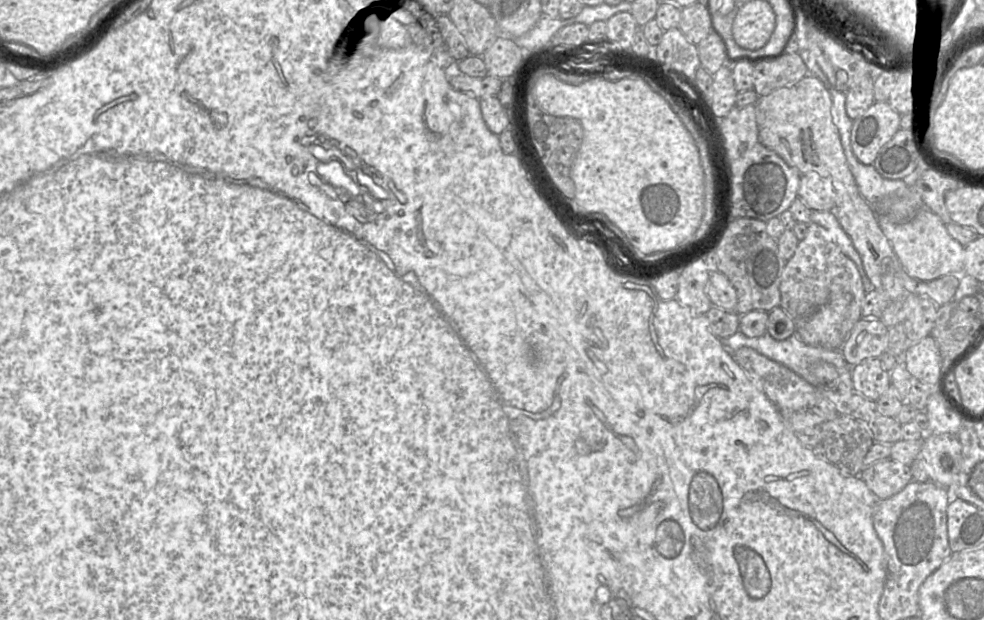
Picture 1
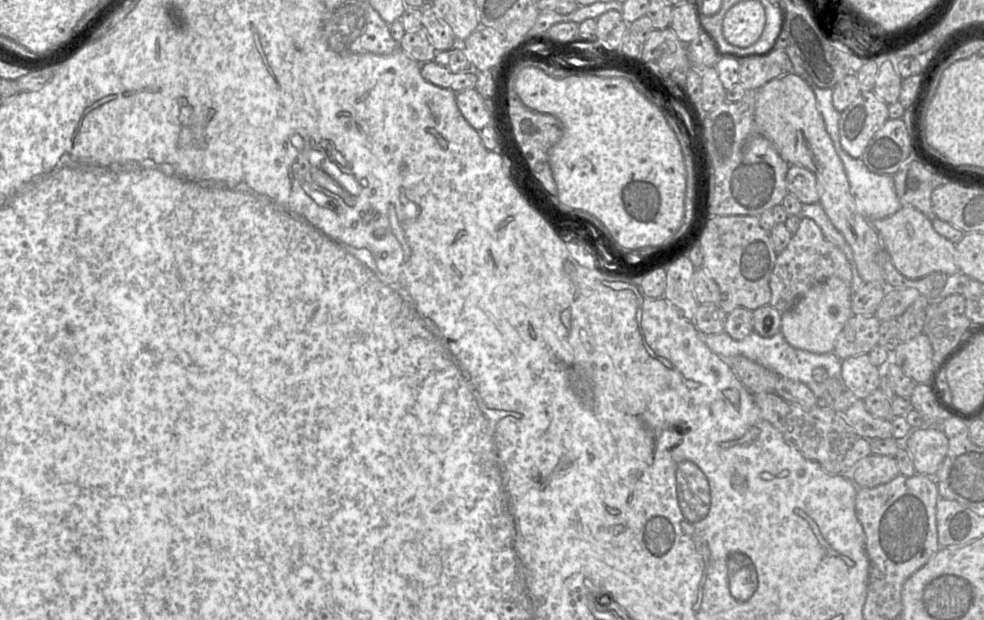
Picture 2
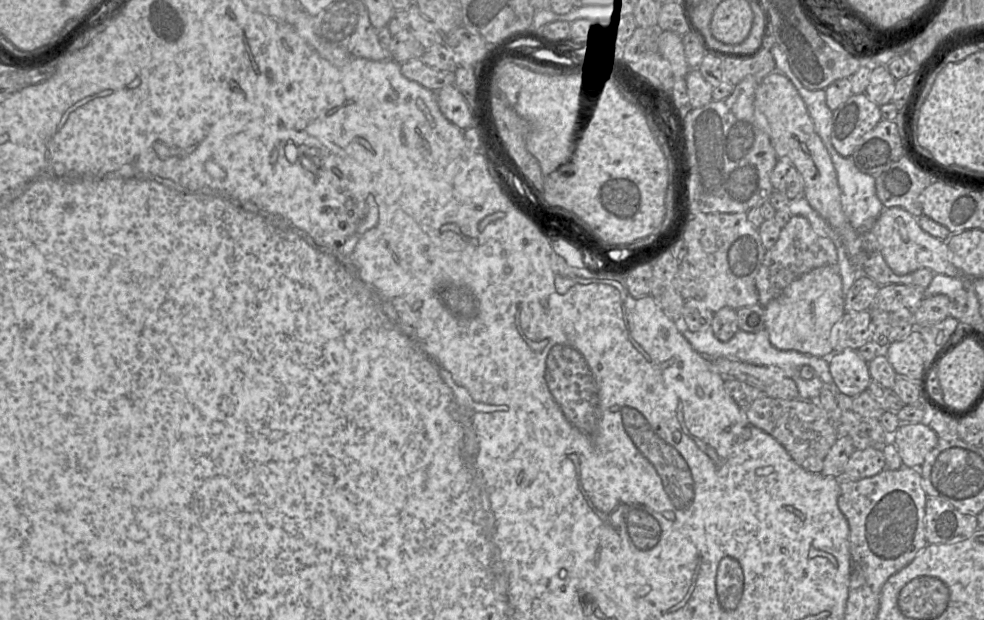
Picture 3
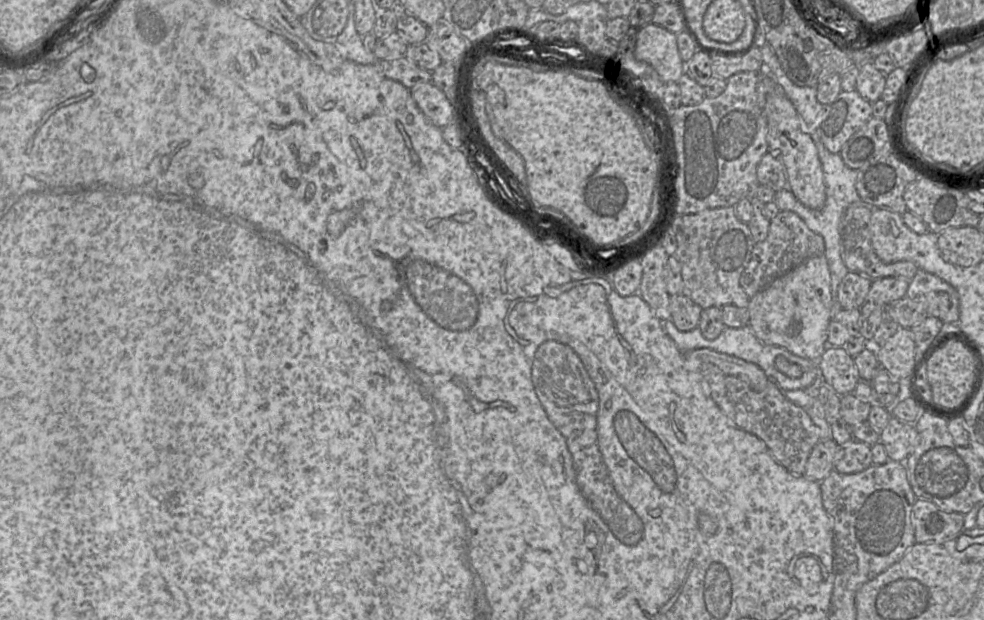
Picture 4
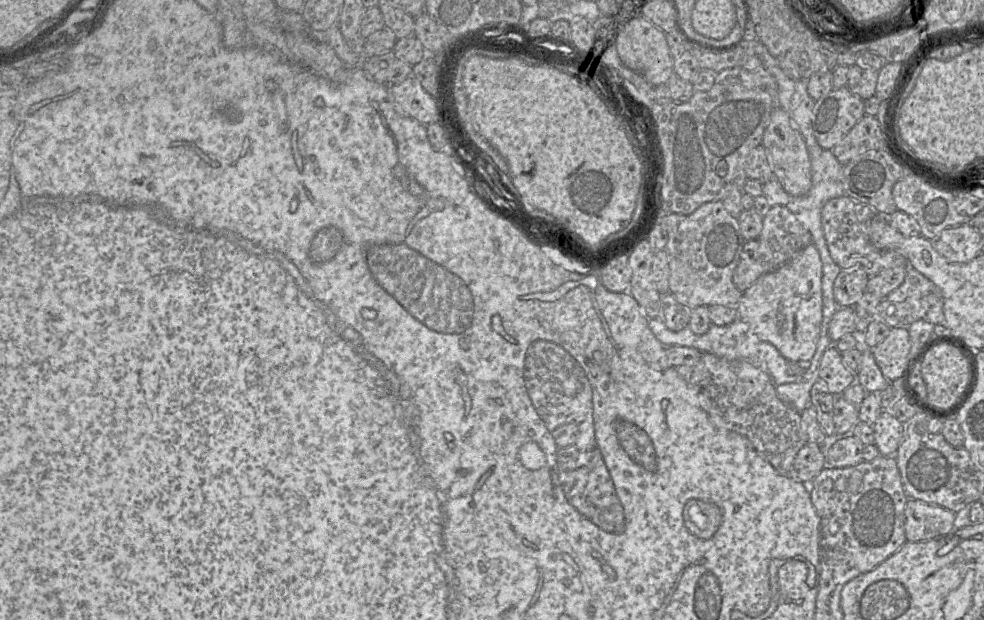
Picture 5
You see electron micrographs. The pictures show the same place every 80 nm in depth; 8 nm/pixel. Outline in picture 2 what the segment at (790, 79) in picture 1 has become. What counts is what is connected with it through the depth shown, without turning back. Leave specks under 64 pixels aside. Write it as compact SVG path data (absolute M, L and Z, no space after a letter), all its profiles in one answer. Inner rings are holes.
M776 49L767 57L743 60L740 63L740 84L746 90L758 90L767 82L788 73L793 73L792 62L785 49Z

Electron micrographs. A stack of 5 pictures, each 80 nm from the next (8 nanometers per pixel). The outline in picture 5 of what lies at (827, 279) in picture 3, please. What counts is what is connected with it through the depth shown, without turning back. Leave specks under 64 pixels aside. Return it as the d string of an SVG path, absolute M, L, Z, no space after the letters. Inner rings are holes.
M805 247L778 269L766 273L742 294L736 306L738 319L747 323L759 339L773 345L788 361L809 361L820 336L822 302L822 263L816 247Z

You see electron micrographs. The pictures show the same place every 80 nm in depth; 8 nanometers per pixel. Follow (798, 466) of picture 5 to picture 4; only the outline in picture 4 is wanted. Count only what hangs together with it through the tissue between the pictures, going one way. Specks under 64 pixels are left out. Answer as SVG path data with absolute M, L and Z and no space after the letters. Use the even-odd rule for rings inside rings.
M832 439L821 440L813 447L802 476L817 482L824 480L835 470L840 449L841 445Z

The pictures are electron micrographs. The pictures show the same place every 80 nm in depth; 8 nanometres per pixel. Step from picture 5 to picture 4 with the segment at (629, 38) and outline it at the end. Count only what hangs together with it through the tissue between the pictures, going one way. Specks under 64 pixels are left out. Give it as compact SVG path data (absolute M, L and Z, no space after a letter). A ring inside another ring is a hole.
M654 23L635 30L634 56L651 65L664 81L677 83L683 75L676 34Z

